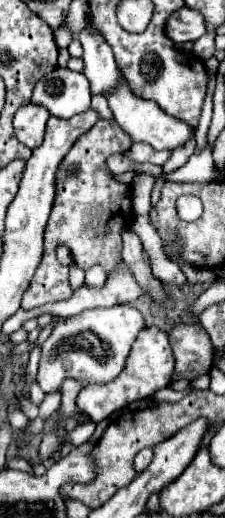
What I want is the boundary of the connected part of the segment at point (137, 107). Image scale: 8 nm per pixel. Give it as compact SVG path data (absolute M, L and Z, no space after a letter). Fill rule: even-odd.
M124 78L120 80L120 90L116 90L116 94L108 94L108 104L110 104L110 110L116 118L116 122L122 126L122 130L126 134L132 136L134 142L146 142L146 144L154 146L156 150L164 150L164 148L174 150L174 148L182 146L192 134L192 128L188 124L178 122L176 118L162 112L160 106L156 106L156 102L136 98L136 94L132 94L132 90L128 90L128 82L124 82Z

